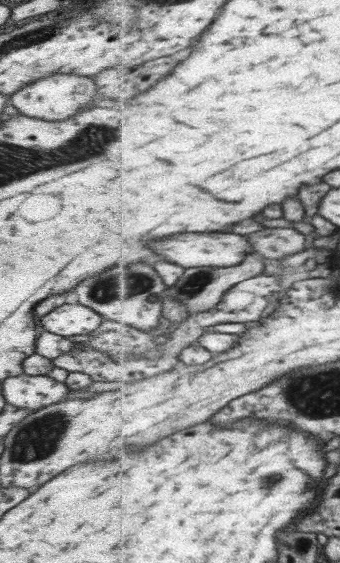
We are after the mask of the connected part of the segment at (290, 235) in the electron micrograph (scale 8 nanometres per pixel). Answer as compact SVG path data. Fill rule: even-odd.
M265 228L251 234L255 251L265 259L281 261L289 254L303 252L311 240L295 228Z

